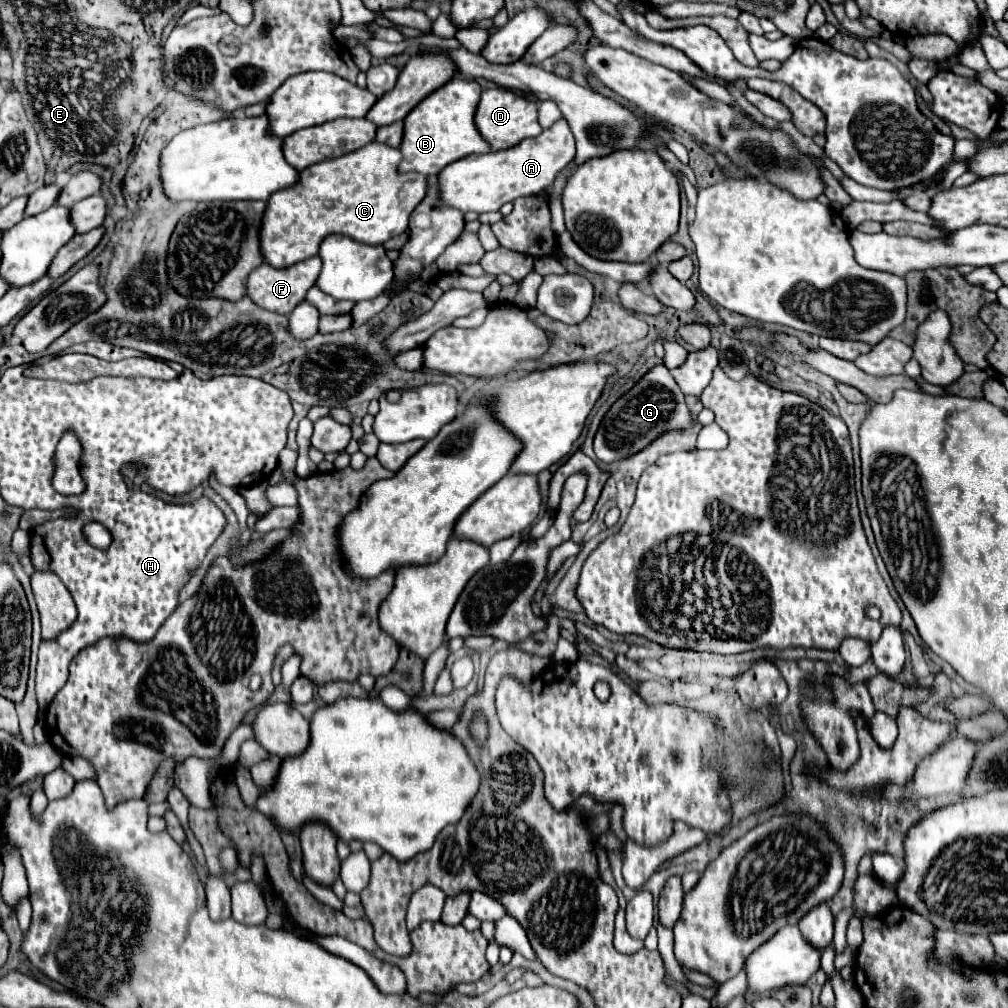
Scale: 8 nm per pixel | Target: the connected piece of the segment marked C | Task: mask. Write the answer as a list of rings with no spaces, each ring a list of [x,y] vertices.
[[[368,143],[366,147],[358,149],[356,153],[348,153],[338,159],[328,159],[318,165],[306,167],[300,171],[298,181],[292,187],[276,191],[266,205],[260,225],[260,251],[268,265],[284,269],[306,261],[318,253],[318,245],[328,235],[346,235],[366,245],[382,245],[390,237],[400,235],[408,229],[408,217],[414,207],[420,203],[426,191],[426,177],[416,173],[398,173],[398,163],[402,155],[398,149],[388,149],[382,143]]]

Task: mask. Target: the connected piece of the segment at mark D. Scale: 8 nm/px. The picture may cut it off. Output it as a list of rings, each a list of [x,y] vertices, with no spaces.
[[[502,87],[482,91],[482,99],[476,107],[474,123],[480,131],[480,135],[490,143],[492,151],[510,149],[514,145],[518,145],[520,141],[524,141],[528,137],[536,137],[536,135],[542,133],[542,127],[538,125],[538,107],[536,107],[536,103],[512,93],[510,89],[502,89]]]

